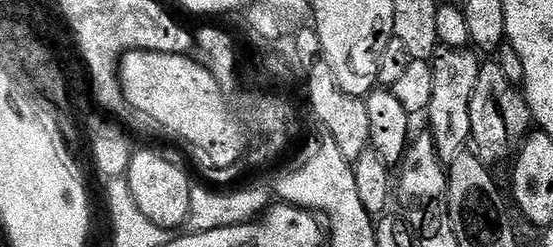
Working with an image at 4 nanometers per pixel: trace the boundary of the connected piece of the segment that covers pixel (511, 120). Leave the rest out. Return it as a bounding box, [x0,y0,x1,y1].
[470,61,532,165]

